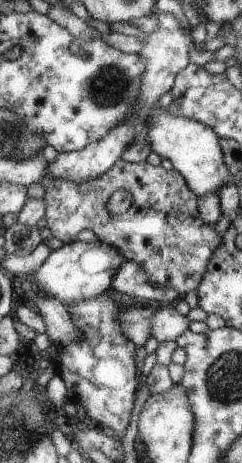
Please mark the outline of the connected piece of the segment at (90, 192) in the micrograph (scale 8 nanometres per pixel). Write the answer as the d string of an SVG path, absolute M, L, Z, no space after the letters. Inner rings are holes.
M119 159L111 169L107 169L103 175L89 179L85 183L75 183L75 181L63 181L55 179L45 187L45 205L47 226L51 230L52 237L61 239L68 244L77 240L77 235L81 231L91 229L93 233L115 247L125 260L139 263L152 285L157 287L171 287L184 297L189 291L197 290L197 285L202 283L202 277L212 259L213 252L219 245L222 245L222 237L215 230L216 225L207 225L198 210L198 197L189 189L187 181L174 169L166 170L163 166L153 166L147 162L129 163ZM118 189L125 189L131 193L133 203L125 213L119 215L109 215L107 203L111 195Z

